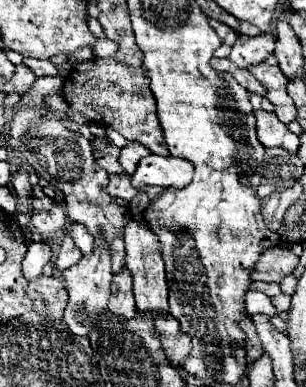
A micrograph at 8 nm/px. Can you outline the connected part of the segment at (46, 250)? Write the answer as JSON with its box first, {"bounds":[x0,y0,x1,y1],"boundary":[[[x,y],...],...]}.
{"bounds":[23,243,53,281],"boundary":[[[29,243],[29,249],[23,259],[23,275],[33,281],[43,273],[43,267],[51,261],[53,249],[47,243]]]}

